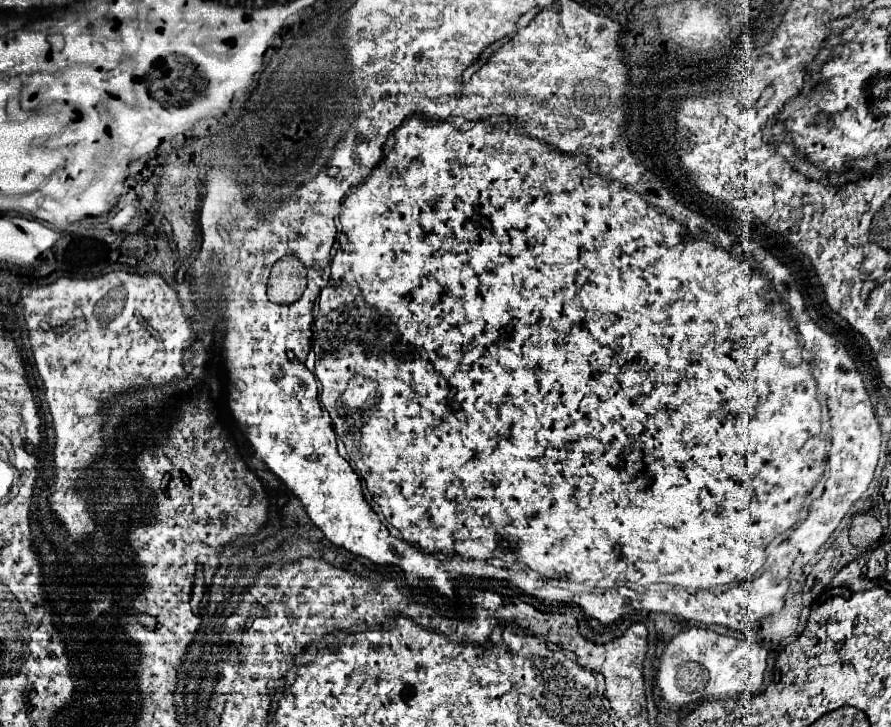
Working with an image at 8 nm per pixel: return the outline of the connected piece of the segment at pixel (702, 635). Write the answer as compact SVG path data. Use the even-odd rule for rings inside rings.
M689 628L679 632L665 648L661 656L661 664L657 670L657 686L669 704L689 704L695 700L711 700L711 698L725 698L729 694L741 692L757 692L763 684L763 672L767 668L767 650L751 640L737 640L731 636L721 636L713 630L705 628Z

